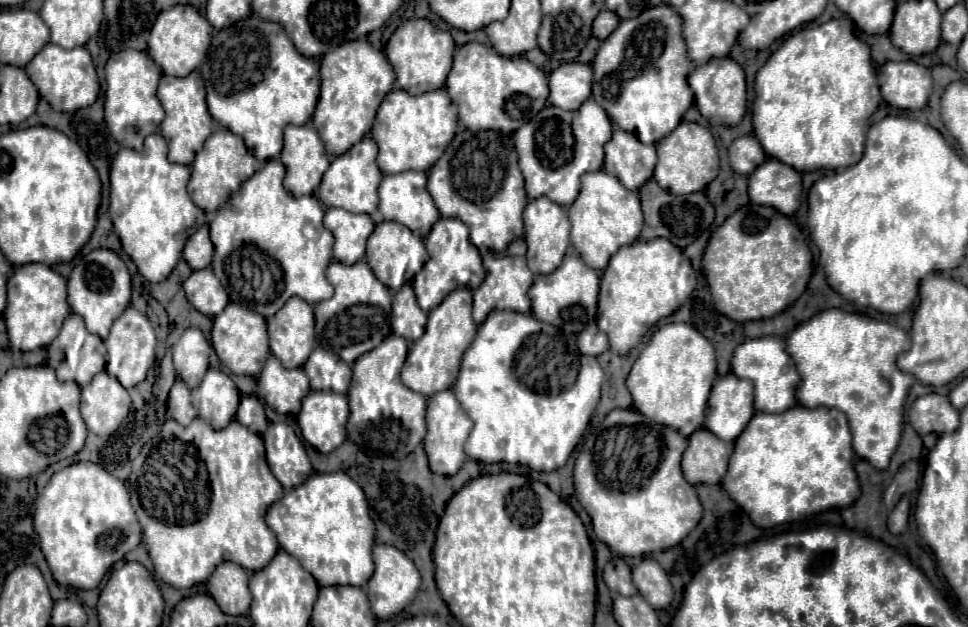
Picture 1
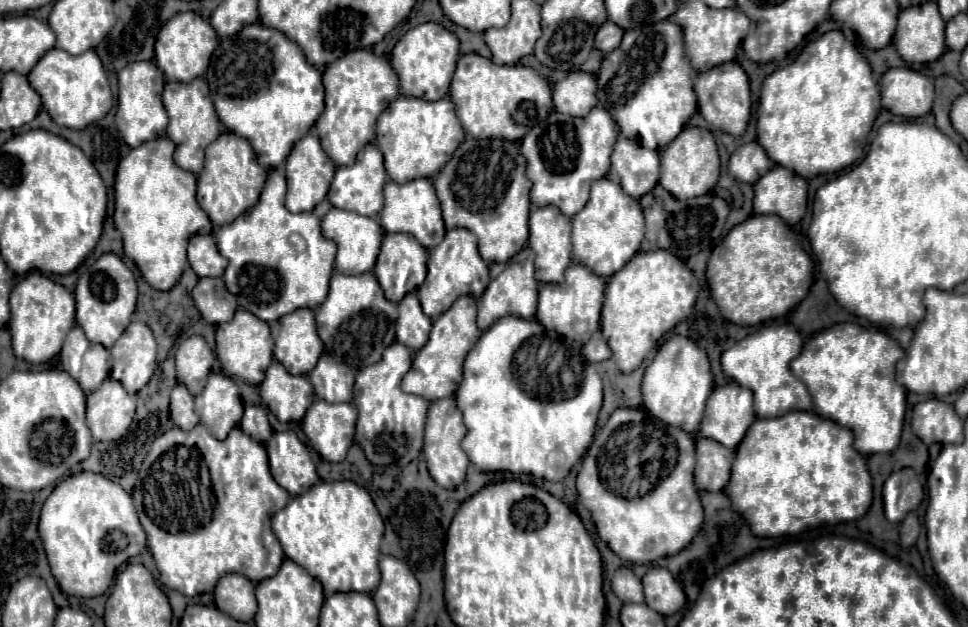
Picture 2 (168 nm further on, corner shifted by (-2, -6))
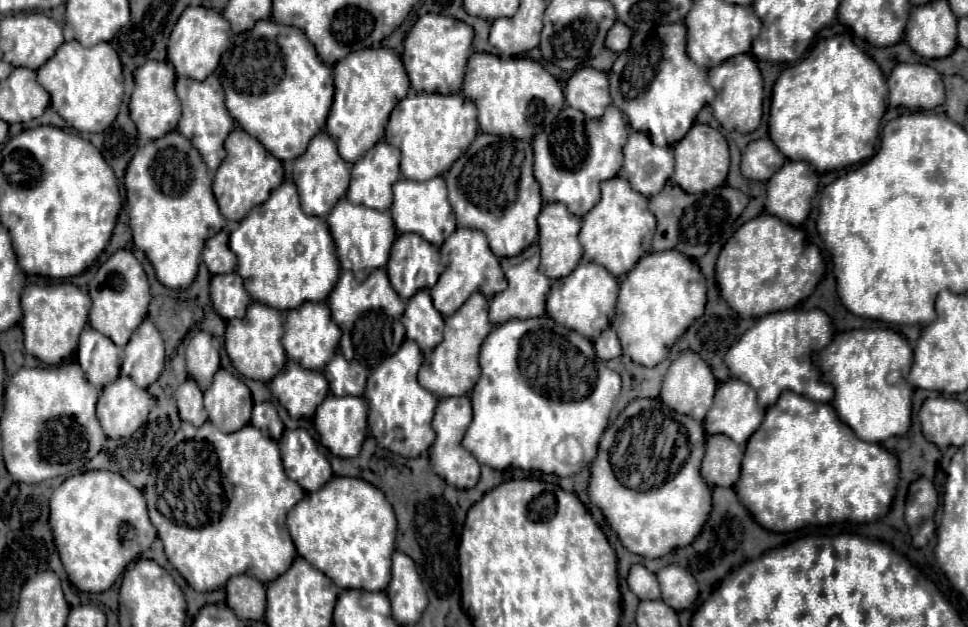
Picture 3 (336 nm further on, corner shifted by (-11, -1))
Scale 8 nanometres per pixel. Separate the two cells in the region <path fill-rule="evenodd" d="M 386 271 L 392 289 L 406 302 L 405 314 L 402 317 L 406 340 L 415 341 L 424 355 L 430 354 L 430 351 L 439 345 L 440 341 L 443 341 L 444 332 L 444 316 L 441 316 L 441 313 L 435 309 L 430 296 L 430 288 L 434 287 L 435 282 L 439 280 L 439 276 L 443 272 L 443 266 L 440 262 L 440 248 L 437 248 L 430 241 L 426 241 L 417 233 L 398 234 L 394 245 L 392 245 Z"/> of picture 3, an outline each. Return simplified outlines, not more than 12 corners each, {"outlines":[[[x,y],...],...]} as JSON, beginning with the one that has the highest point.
{"outlines":[[[398,234],[386,271],[406,302],[443,272],[440,248]],[[430,290],[406,301],[406,340],[424,355],[443,341],[444,316]]]}

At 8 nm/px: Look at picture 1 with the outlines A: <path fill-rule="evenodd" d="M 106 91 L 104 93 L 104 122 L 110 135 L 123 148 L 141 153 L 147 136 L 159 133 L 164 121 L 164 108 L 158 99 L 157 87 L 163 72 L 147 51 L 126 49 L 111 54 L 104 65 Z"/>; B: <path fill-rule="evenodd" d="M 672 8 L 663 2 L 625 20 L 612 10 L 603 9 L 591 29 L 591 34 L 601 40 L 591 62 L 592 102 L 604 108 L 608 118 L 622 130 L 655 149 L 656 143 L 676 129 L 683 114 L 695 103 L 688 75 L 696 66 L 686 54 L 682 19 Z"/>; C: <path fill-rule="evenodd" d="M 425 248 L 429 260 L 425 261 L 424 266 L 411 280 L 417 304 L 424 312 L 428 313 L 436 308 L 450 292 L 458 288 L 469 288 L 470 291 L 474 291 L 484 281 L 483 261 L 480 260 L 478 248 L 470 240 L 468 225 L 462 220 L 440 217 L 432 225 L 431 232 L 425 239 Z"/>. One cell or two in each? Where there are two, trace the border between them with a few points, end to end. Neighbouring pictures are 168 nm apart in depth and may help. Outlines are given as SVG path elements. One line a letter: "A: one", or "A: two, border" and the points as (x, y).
A: one
B: two, border (621, 20), (611, 34), (601, 41)
C: one

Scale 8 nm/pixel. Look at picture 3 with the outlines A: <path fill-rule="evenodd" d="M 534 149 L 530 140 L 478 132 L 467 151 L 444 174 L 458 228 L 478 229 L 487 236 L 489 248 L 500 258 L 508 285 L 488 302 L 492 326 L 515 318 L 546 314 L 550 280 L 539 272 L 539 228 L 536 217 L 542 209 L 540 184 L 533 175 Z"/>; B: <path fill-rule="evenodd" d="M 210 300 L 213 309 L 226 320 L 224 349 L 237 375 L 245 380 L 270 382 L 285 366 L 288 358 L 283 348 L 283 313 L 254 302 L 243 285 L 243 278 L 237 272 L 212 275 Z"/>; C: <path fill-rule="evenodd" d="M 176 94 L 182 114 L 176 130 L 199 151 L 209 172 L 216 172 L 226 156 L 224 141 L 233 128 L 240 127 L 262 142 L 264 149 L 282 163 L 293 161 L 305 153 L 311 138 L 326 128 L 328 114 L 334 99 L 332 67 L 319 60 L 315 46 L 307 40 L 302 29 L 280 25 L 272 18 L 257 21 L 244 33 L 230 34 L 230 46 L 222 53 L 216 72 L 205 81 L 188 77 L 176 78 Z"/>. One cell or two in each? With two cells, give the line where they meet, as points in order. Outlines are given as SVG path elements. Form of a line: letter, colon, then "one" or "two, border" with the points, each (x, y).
A: two, border (537, 242), (532, 243), (517, 255), (500, 258)
B: two, border (252, 300), (246, 307), (242, 317), (226, 321)
C: two, border (215, 73), (224, 92), (226, 109), (235, 125)

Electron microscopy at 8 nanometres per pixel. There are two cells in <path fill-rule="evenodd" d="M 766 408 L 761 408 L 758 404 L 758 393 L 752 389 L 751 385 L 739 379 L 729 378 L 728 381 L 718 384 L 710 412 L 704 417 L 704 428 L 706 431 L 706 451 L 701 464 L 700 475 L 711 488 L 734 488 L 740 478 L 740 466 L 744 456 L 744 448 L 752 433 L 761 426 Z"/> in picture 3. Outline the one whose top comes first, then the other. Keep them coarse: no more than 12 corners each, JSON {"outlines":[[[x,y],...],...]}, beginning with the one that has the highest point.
{"outlines":[[[718,384],[706,435],[746,446],[766,408],[751,385]],[[708,435],[700,475],[711,488],[734,488],[744,446]]]}

